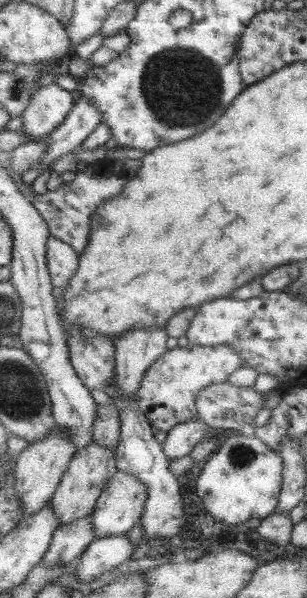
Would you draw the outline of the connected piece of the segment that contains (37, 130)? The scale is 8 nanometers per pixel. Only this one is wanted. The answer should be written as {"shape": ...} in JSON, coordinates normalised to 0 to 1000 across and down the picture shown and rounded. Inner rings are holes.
{"shape":[[[182,139],[121,149],[101,179],[78,189],[75,221],[94,232],[153,231],[221,201],[254,159]]]}

